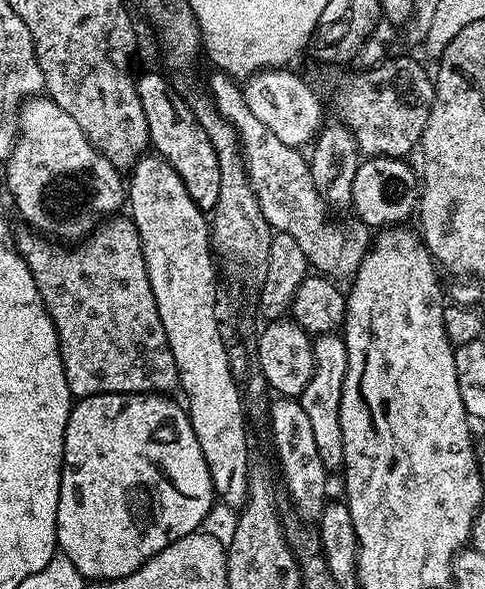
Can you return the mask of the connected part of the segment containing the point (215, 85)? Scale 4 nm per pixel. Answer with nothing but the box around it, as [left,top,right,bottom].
[207,70,374,282]

